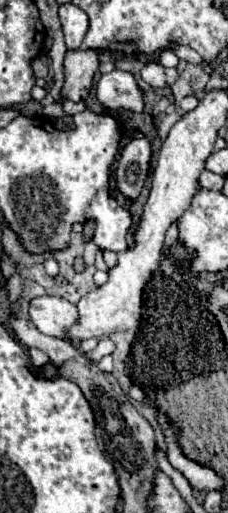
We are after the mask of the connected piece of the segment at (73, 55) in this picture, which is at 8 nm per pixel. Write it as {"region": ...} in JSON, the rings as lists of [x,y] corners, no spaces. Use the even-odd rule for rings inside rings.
{"region":[[[71,50],[65,54],[63,74],[65,82],[61,94],[71,102],[81,102],[89,96],[93,74],[99,66],[97,54],[93,50]]]}

